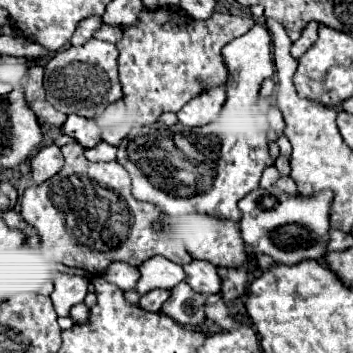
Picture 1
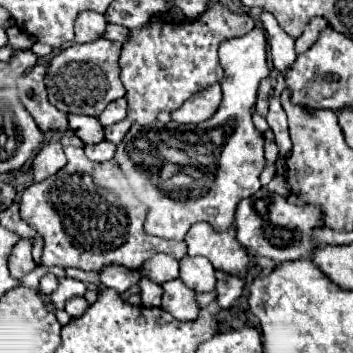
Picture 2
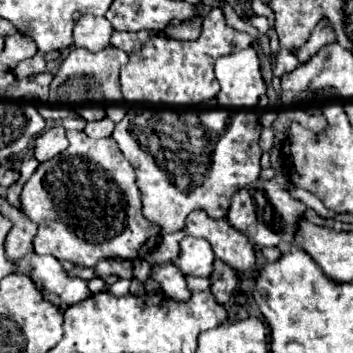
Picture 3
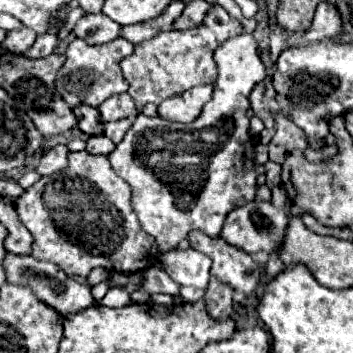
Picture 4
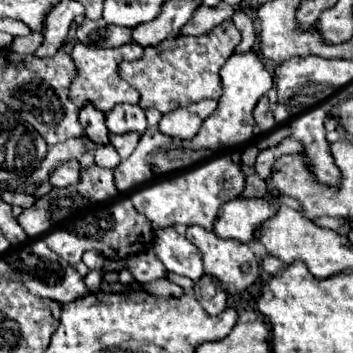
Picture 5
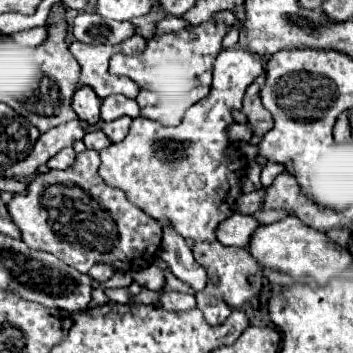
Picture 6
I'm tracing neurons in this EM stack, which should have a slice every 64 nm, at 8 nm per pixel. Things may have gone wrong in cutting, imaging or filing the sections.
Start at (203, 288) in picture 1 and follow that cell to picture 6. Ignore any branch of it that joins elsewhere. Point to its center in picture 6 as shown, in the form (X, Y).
(175, 252)

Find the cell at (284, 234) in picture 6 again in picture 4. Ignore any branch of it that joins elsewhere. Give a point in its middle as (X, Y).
(339, 265)

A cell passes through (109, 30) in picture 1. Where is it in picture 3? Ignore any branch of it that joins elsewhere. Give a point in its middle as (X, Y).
(129, 42)

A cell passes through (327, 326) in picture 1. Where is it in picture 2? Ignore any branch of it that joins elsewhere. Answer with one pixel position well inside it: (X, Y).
(311, 329)

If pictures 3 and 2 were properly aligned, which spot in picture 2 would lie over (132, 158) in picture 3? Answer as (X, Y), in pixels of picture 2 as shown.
(131, 179)

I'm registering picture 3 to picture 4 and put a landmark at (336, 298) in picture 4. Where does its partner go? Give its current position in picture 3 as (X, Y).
(336, 290)

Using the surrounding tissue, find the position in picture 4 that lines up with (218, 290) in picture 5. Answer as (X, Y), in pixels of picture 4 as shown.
(223, 298)

